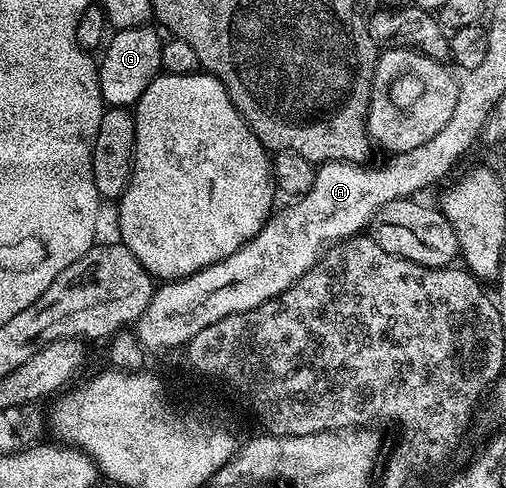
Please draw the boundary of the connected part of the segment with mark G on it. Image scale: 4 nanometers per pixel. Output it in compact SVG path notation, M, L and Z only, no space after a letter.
M152 26L132 27L122 31L113 31L108 36L99 55L97 76L101 86L101 97L110 107L132 108L143 97L147 85L157 78L161 71L162 36L152 31Z

